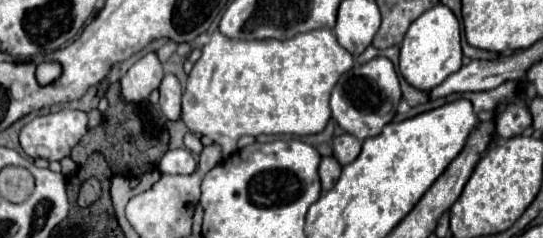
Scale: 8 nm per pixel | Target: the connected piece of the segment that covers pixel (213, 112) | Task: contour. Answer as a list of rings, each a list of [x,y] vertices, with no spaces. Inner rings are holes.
[[[315,29],[309,33],[295,35],[287,41],[239,41],[229,39],[215,31],[211,41],[203,47],[201,59],[193,65],[189,73],[181,119],[195,135],[207,135],[221,145],[223,157],[227,159],[237,151],[237,141],[243,135],[311,135],[321,133],[331,119],[329,95],[339,81],[339,77],[353,67],[353,55],[345,51],[331,29]]]

